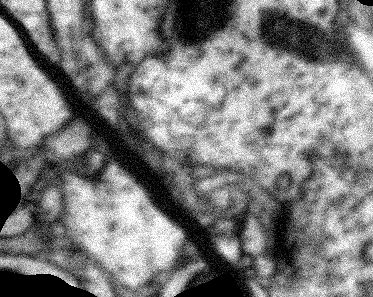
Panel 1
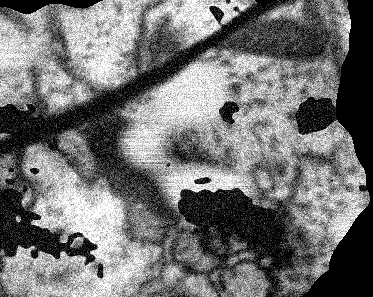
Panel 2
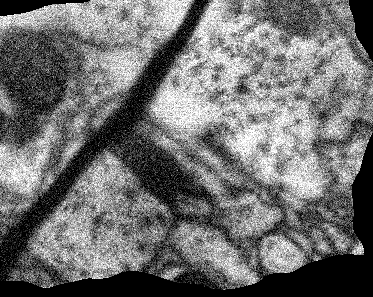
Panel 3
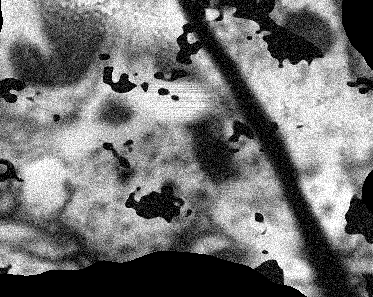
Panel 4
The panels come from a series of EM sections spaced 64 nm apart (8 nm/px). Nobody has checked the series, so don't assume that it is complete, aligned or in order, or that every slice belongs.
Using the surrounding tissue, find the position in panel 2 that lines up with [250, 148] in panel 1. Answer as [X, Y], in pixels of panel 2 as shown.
[217, 125]

